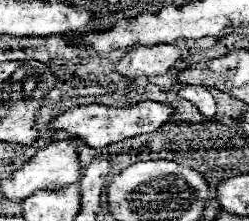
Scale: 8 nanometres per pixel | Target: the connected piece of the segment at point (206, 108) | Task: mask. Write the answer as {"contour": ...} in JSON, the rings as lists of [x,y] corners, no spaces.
{"contour":[[[181,86],[179,92],[177,92],[181,98],[189,100],[191,104],[197,106],[197,110],[207,118],[207,120],[213,120],[215,116],[215,100],[211,96],[211,92],[207,88],[201,88],[201,86]]]}

